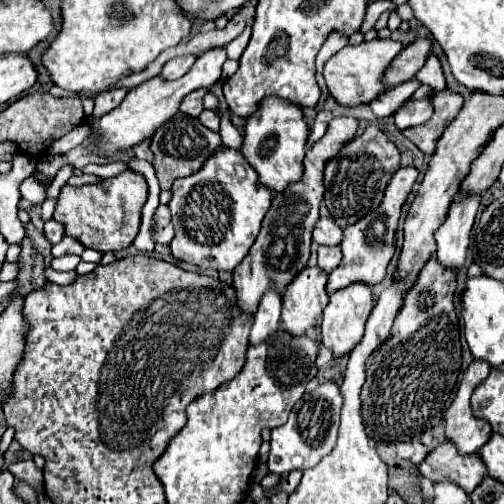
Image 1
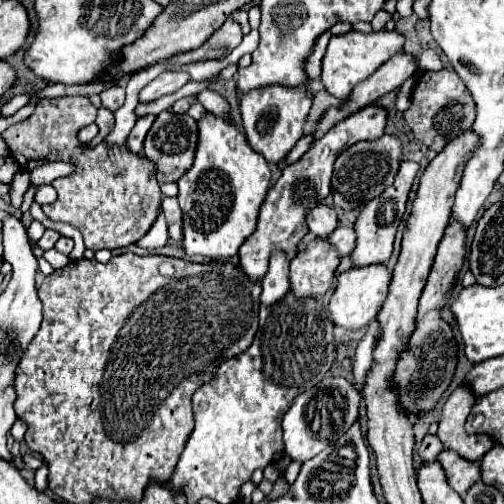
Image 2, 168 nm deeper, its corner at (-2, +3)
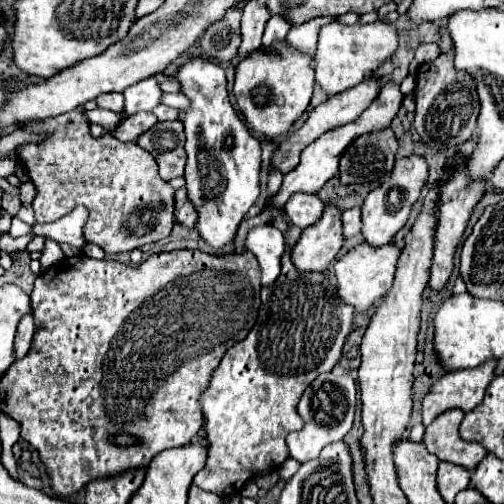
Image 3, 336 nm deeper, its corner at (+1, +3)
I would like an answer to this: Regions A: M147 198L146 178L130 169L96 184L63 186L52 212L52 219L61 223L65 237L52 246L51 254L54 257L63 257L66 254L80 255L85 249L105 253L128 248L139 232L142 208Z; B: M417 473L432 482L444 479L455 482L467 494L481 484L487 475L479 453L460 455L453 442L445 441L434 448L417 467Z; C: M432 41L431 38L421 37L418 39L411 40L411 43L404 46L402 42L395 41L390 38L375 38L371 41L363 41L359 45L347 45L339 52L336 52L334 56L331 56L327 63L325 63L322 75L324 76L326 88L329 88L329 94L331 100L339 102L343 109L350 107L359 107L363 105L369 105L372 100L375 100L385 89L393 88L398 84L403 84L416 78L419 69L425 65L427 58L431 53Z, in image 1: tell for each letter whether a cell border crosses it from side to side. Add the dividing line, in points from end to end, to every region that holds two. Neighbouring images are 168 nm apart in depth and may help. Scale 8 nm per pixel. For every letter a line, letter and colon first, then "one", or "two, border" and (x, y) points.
A: two, border (65, 237), (74, 237), (85, 248)
B: one
C: two, border (404, 46), (394, 56), (382, 74), (382, 82), (386, 88)

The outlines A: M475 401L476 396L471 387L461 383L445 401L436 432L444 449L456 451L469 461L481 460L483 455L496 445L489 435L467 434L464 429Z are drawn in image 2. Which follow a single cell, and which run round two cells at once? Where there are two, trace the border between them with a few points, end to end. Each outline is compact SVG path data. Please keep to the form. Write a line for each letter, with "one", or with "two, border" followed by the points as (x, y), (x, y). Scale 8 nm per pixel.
A: one

